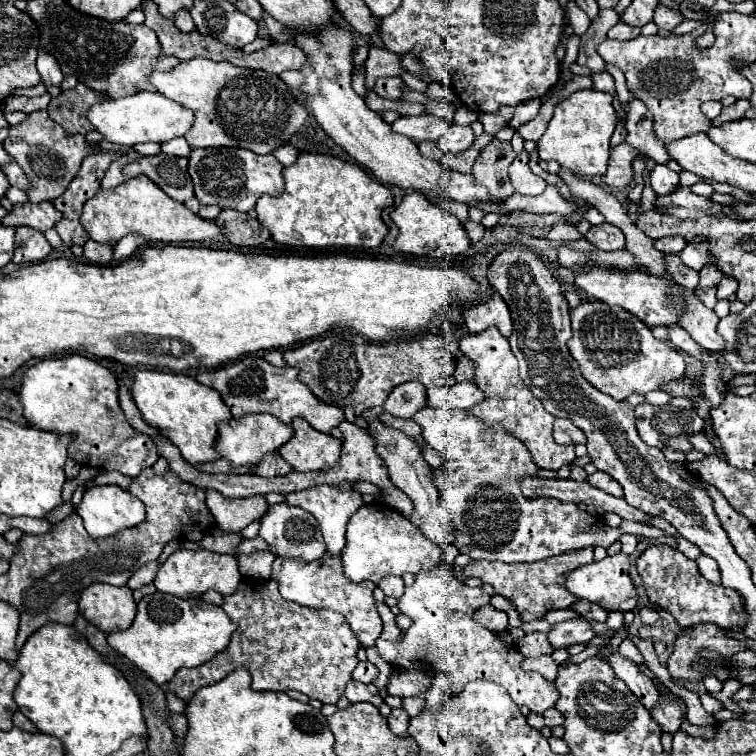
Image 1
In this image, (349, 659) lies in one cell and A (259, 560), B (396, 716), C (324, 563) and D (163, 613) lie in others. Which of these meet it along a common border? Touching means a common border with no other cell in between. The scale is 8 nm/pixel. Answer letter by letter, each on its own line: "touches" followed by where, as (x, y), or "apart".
A: touches (256, 580)
B: apart
C: touches (317, 608)
D: touches (217, 653)

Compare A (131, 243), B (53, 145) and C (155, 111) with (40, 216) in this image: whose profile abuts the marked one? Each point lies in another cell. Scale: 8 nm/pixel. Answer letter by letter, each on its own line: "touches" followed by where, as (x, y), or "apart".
A: apart
B: touches (40, 202)
C: apart

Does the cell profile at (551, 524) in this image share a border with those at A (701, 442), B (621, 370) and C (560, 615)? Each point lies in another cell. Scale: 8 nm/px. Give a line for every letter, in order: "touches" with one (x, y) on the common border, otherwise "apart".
A: apart
B: apart
C: apart

